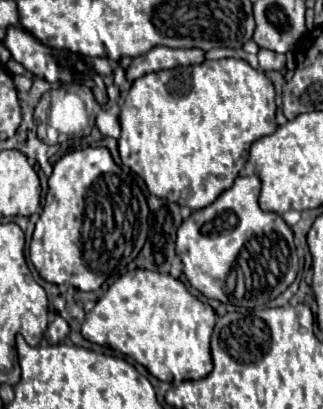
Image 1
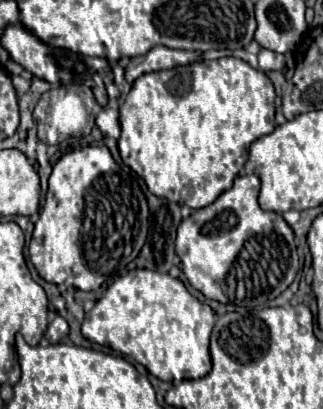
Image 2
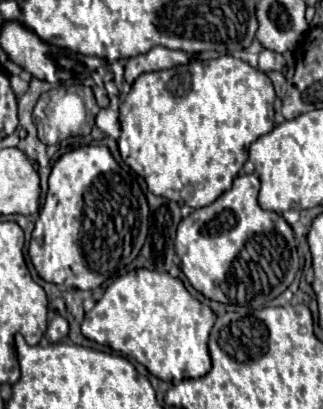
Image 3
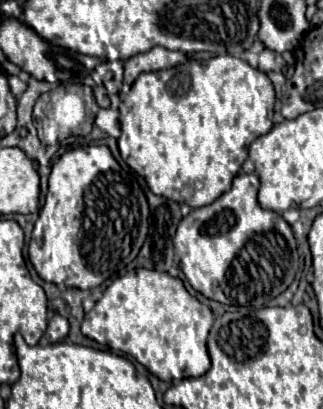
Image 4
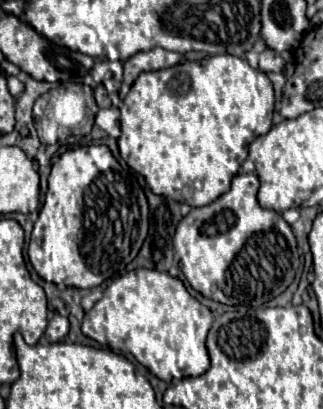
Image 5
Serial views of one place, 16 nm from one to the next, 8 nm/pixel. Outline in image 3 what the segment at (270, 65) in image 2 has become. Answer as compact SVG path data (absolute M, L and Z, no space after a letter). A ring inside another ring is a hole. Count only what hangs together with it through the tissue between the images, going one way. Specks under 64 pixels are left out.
M262 50L260 52L260 70L270 72L270 70L282 70L284 68L284 58L282 54L276 54L272 50Z

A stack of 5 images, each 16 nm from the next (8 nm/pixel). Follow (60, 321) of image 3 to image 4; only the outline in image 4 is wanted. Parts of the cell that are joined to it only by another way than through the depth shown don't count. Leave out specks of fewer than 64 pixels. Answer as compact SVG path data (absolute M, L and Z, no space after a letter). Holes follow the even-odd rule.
M54 316L48 322L48 330L46 330L46 340L48 342L62 342L68 336L68 320L64 316Z

